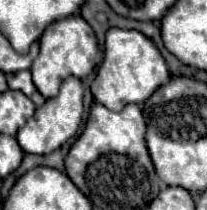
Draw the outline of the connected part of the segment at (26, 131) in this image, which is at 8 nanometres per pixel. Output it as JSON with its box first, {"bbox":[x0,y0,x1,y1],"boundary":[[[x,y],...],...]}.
{"bbox":[16,78,82,154],"boundary":[[[68,78],[62,82],[56,98],[50,98],[44,102],[44,106],[36,108],[34,116],[18,130],[16,140],[20,142],[20,148],[28,154],[50,154],[78,132],[80,122],[82,122],[82,82],[78,78]]]}

